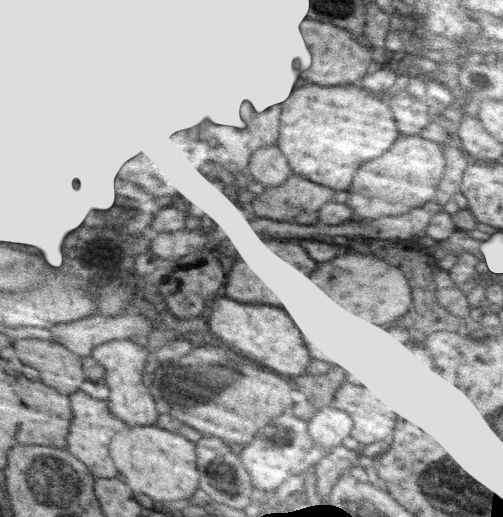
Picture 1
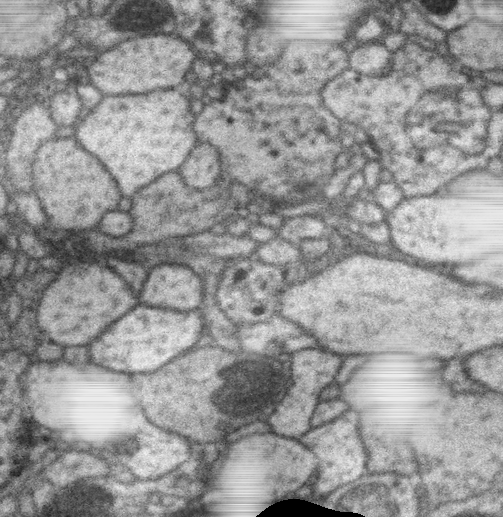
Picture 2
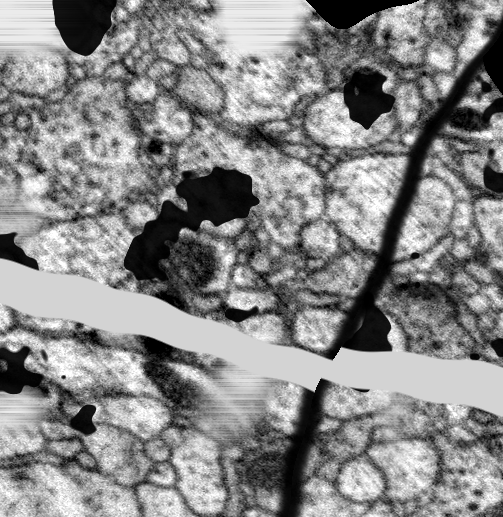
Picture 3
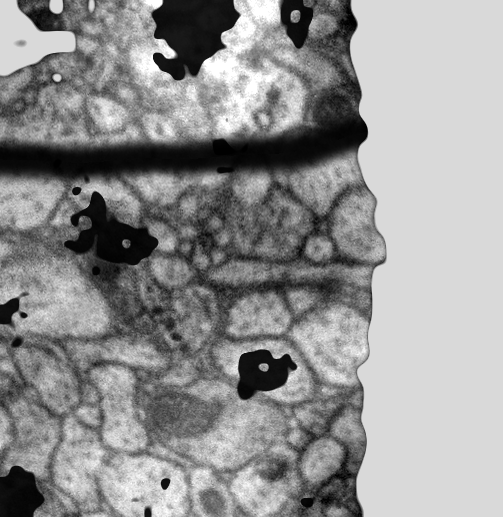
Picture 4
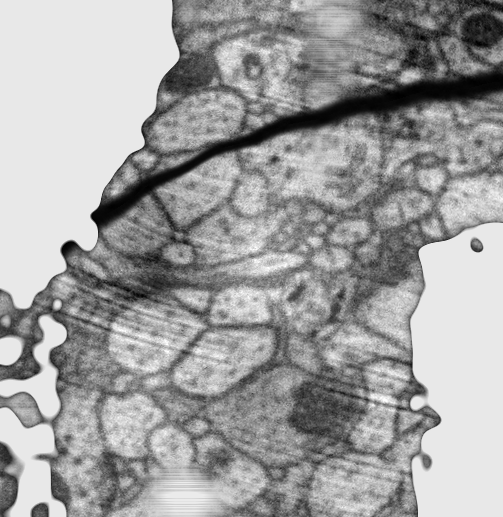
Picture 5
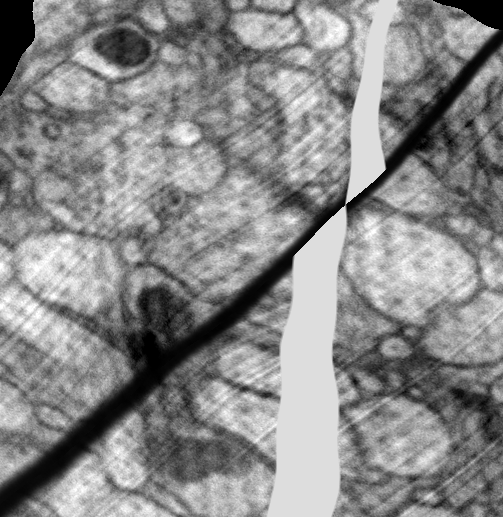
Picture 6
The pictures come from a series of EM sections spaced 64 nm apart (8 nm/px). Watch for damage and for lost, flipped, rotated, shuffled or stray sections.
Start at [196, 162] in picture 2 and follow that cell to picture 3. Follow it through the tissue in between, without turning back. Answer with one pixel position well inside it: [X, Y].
[318, 240]

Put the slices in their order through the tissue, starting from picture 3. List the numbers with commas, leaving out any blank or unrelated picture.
3, 6, 1, 4, 5, 2

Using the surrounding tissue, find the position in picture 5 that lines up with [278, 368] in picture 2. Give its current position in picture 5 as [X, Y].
[354, 381]

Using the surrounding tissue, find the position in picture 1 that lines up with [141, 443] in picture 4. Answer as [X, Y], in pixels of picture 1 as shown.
[146, 414]

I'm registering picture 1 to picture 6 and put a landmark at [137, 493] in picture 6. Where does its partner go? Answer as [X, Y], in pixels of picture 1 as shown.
[151, 427]

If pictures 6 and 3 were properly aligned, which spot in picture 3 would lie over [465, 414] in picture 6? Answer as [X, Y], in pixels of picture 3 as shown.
[413, 306]

